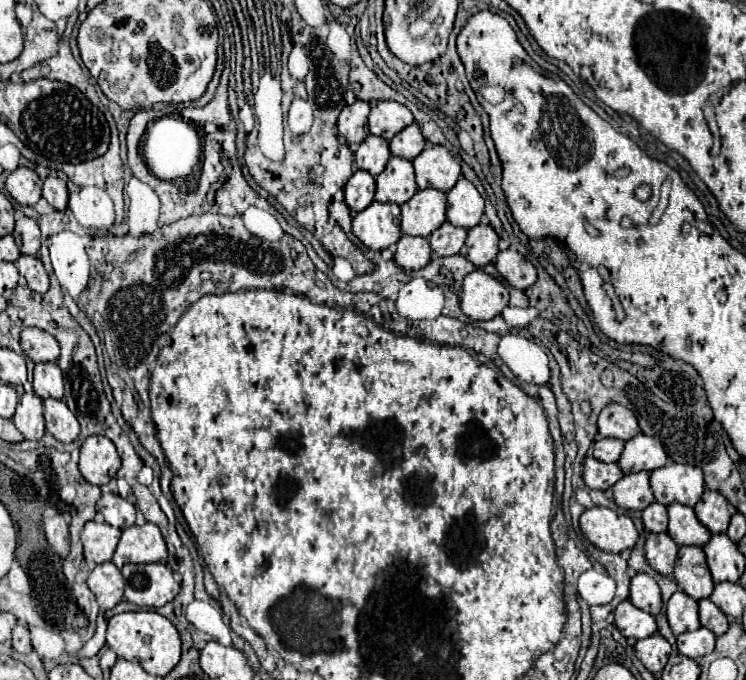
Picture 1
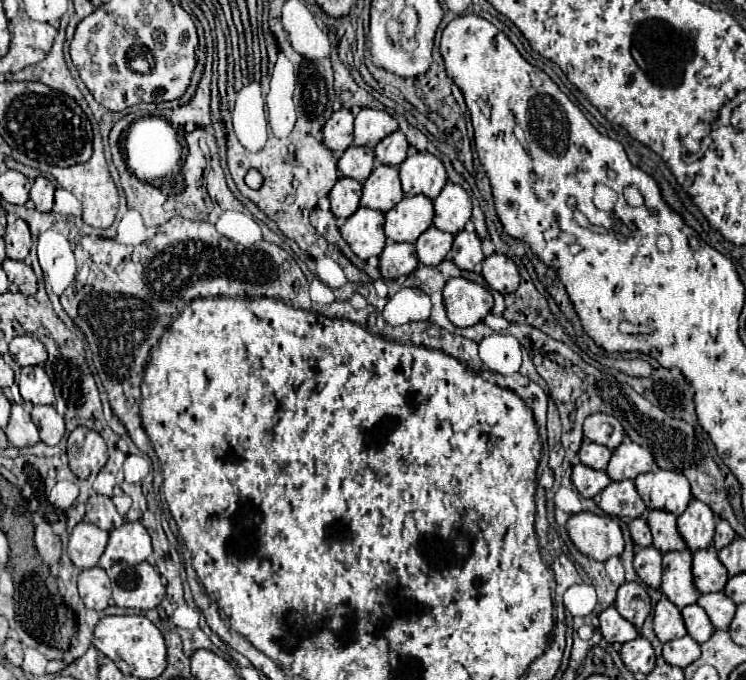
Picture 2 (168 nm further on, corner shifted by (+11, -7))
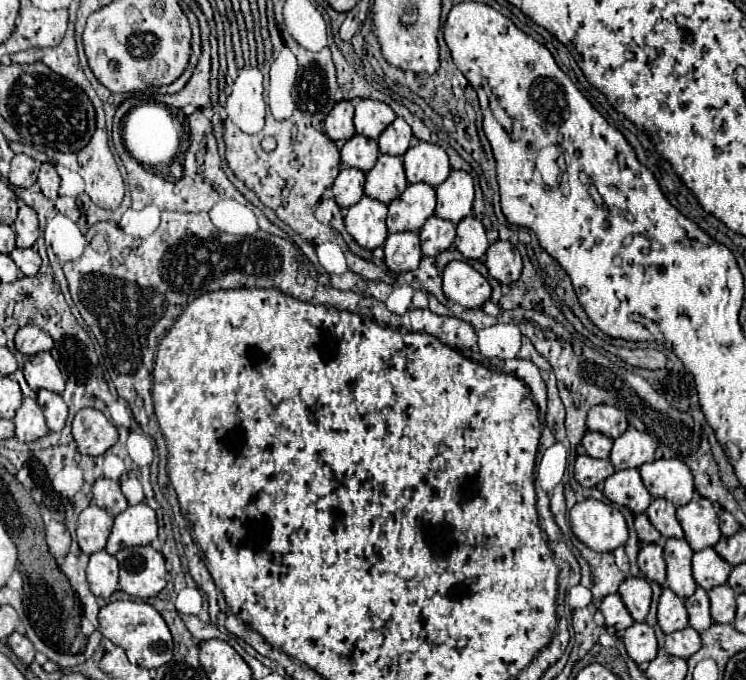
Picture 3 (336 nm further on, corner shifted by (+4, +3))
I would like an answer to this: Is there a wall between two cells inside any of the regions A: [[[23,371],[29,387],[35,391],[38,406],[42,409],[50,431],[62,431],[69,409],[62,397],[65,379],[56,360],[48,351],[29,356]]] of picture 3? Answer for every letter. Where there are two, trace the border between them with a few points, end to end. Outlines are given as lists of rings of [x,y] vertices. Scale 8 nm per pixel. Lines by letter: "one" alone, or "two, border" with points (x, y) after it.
A: two, border (35, 392), (40, 388), (45, 388), (60, 393)

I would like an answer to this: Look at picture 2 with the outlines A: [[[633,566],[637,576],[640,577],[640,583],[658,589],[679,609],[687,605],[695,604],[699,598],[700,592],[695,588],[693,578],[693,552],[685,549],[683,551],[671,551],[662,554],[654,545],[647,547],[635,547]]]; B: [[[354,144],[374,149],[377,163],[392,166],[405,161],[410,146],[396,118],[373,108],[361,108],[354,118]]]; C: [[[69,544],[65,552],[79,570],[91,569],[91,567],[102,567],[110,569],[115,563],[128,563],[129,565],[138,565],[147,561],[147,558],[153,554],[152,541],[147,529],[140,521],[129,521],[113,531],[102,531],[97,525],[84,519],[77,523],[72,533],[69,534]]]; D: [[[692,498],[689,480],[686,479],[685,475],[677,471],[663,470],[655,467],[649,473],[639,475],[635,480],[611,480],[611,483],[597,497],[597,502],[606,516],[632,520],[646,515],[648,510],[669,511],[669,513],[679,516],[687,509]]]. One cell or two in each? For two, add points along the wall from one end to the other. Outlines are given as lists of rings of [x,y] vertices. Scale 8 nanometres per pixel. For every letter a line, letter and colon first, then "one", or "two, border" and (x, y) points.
A: two, border (663, 554), (661, 558), (663, 569), (660, 589)
B: two, border (398, 130), (387, 134), (374, 148)
C: two, border (108, 532), (106, 546), (98, 559), (98, 565)
D: two, border (634, 480), (634, 487), (647, 510)

